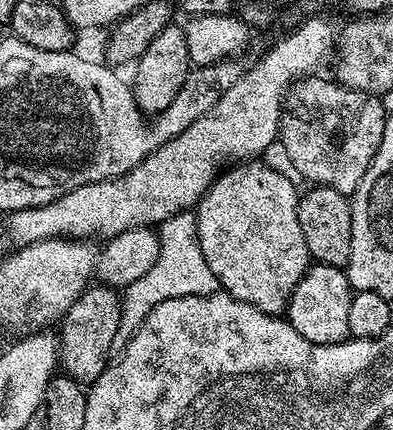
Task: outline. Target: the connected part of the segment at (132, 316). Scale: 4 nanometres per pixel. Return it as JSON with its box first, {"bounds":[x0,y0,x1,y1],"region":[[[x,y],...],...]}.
{"bounds":[115,212,220,347],"region":[[[193,212],[172,215],[163,225],[157,226],[159,257],[147,274],[136,279],[121,294],[122,314],[119,329],[115,335],[115,346],[121,347],[129,341],[135,331],[144,323],[146,316],[166,299],[180,299],[184,295],[208,295],[219,292],[220,286],[212,267],[204,263],[204,251],[198,242],[198,218]]]}

